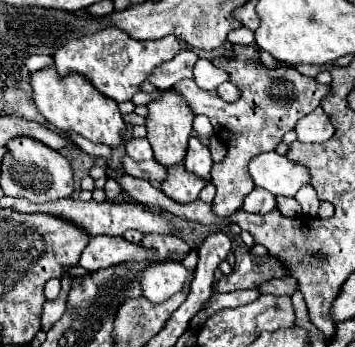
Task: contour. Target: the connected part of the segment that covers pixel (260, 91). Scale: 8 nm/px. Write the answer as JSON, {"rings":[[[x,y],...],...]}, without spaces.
{"rings":[[[235,45],[233,53],[233,59],[217,57],[213,59],[213,63],[229,73],[229,81],[243,91],[241,99],[237,103],[215,99],[215,103],[211,101],[207,107],[201,107],[201,111],[197,111],[201,115],[207,115],[213,121],[215,135],[227,141],[225,159],[211,169],[211,183],[217,187],[213,213],[219,219],[227,219],[229,215],[237,213],[243,205],[245,195],[255,187],[247,173],[249,159],[257,153],[273,151],[281,143],[281,137],[291,131],[301,117],[319,107],[321,99],[331,91],[330,85],[317,83],[315,79],[301,75],[293,67],[267,69],[263,63],[259,63],[259,51],[255,45]]]}

